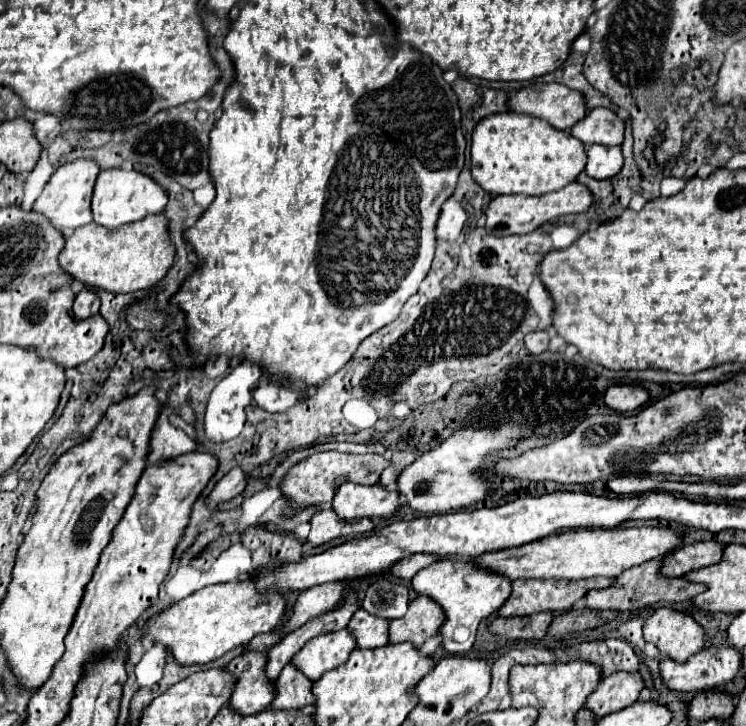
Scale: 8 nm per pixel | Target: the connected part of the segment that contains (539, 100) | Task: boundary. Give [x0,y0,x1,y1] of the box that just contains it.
[508,83,586,129]

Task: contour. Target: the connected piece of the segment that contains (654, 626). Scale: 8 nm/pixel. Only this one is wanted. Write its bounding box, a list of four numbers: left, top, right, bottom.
[644,607,704,663]

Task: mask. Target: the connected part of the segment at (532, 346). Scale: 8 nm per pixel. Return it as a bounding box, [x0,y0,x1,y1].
[524,331,550,355]

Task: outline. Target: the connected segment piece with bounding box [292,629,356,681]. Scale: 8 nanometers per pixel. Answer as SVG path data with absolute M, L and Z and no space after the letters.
M342 629L310 639L292 657L292 665L302 671L310 681L320 679L322 673L326 673L328 669L336 669L338 665L342 665L356 647L354 637L348 633L348 629Z

